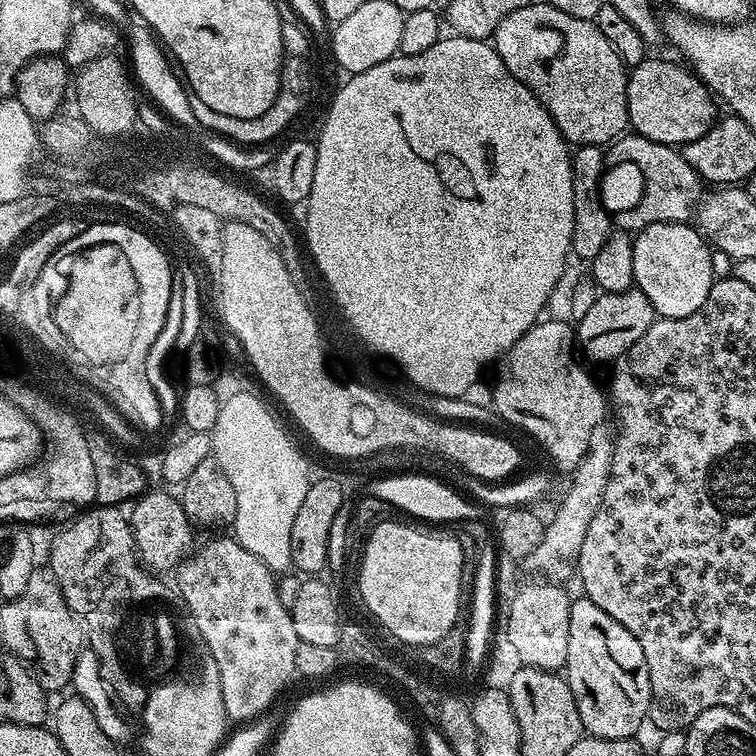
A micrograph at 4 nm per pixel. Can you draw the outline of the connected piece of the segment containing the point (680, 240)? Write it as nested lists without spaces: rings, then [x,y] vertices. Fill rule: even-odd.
[[[658,222],[635,233],[634,278],[635,287],[650,298],[657,317],[686,318],[706,302],[714,283],[712,274],[713,249],[691,223]]]

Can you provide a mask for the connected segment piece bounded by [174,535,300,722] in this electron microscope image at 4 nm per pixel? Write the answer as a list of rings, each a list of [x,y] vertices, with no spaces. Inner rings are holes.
[[[231,535],[208,540],[184,557],[175,569],[175,587],[188,596],[191,613],[198,622],[202,638],[218,664],[218,678],[222,686],[222,702],[229,721],[251,722],[272,708],[276,695],[297,675],[295,651],[300,639],[294,634],[294,622],[289,608],[282,606],[276,589],[277,577],[250,550],[243,548]]]

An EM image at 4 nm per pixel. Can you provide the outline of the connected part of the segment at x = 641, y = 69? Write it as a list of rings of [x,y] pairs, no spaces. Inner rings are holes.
[[[646,58],[629,71],[628,122],[635,135],[645,136],[654,142],[683,146],[702,138],[702,134],[709,132],[716,123],[717,101],[713,93],[708,91],[708,85],[701,82],[691,67],[680,64]]]

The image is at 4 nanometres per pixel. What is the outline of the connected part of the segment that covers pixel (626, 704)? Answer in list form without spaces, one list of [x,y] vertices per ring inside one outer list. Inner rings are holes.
[[[578,598],[571,601],[569,654],[566,679],[578,706],[578,718],[589,736],[607,740],[631,740],[648,720],[652,705],[650,674],[638,638],[614,622],[602,606],[593,600]]]

